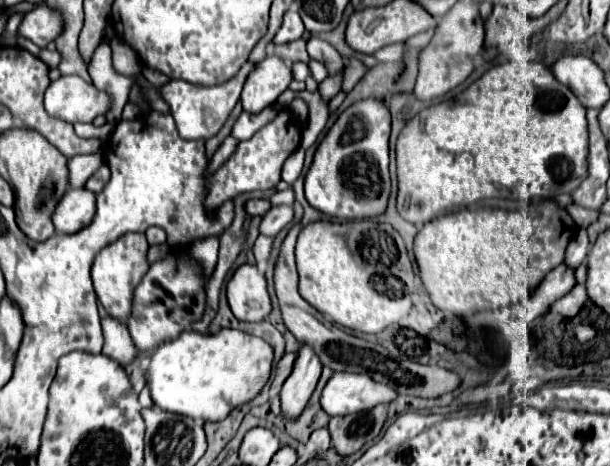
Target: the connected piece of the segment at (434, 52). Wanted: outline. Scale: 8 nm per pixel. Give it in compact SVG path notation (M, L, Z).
M456 3L446 15L442 15L436 33L428 47L418 53L418 81L414 93L418 99L434 99L456 85L464 83L474 69L472 59L482 51L484 45L484 19L478 3Z

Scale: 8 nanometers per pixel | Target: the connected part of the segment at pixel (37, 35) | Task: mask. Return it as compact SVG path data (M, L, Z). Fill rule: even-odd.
M44 3L26 13L18 33L44 49L50 41L54 41L62 33L62 29L64 29L62 13L54 11Z

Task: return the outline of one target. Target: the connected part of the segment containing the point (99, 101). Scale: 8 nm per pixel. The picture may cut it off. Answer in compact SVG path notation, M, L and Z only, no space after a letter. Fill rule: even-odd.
M62 75L58 81L52 81L44 97L46 111L68 123L92 123L94 117L108 113L110 101L108 93L98 91L78 75Z

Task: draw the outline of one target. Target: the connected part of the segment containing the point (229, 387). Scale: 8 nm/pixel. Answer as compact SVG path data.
M220 329L214 335L184 331L178 339L162 343L152 353L148 367L152 401L164 411L192 419L222 421L232 409L260 395L270 377L272 359L274 349L264 339L238 329Z

